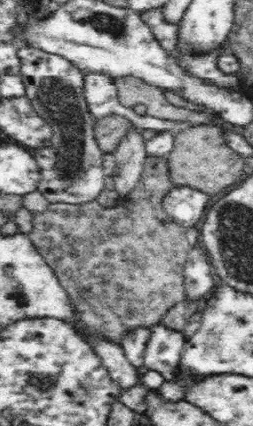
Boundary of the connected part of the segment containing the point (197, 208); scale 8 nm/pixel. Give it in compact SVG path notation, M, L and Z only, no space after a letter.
M178 185L164 193L161 206L166 214L182 227L194 227L202 218L209 195L201 190Z

